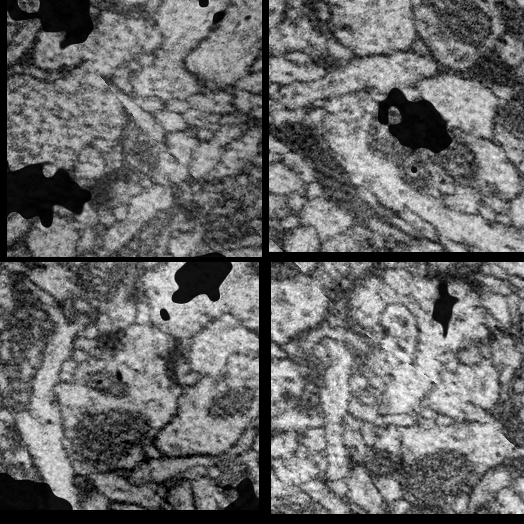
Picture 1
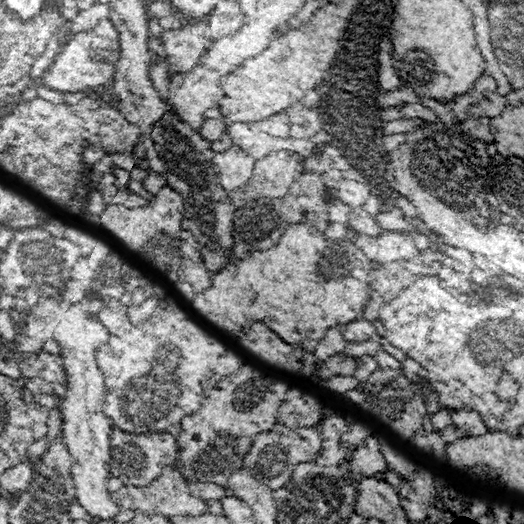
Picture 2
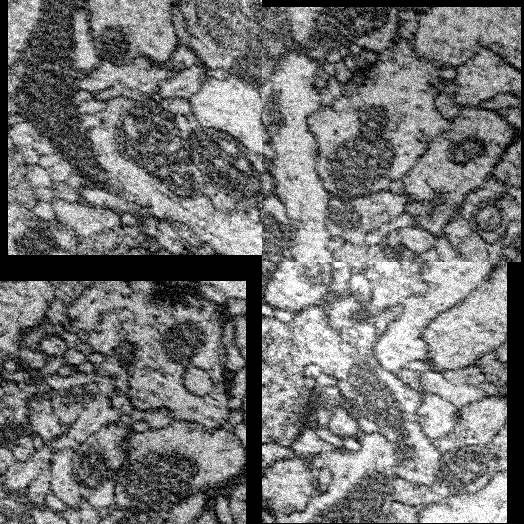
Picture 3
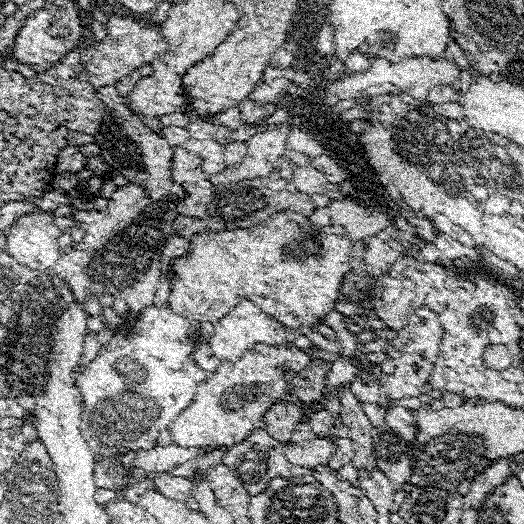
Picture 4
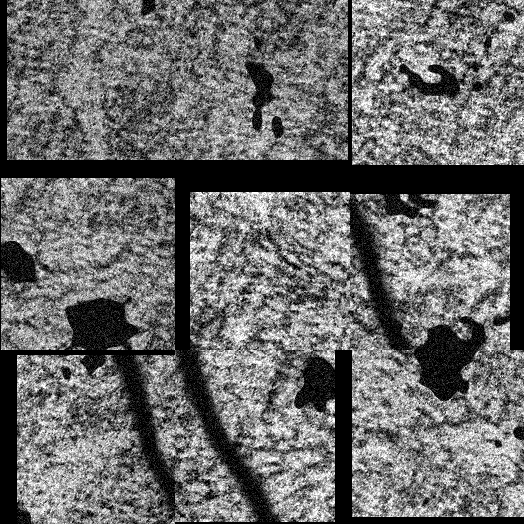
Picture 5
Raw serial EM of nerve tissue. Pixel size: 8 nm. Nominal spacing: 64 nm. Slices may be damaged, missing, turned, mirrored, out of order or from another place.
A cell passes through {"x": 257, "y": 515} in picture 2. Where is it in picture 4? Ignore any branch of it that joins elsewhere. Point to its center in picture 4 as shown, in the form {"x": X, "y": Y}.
{"x": 231, "y": 493}

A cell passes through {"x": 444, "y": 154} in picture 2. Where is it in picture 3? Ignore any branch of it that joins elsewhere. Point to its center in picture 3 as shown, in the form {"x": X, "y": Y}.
{"x": 134, "y": 146}

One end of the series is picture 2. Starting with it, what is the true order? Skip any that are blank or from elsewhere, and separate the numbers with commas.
2, 3, 4, 1, 5

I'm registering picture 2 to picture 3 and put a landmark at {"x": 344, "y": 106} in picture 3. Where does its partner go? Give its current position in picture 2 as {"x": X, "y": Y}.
{"x": 136, "y": 339}

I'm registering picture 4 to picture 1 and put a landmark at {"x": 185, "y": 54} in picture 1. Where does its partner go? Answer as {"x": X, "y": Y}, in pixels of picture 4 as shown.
{"x": 188, "y": 68}

